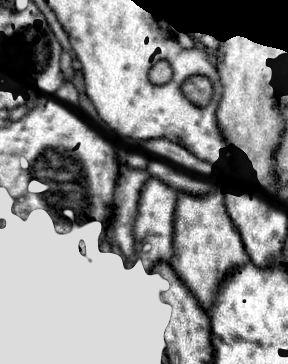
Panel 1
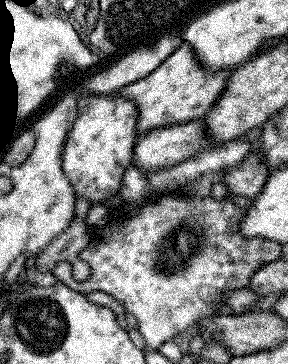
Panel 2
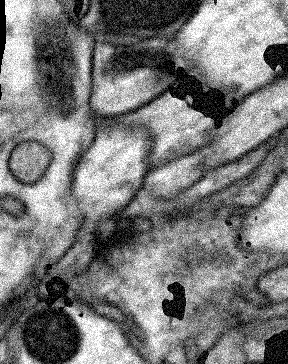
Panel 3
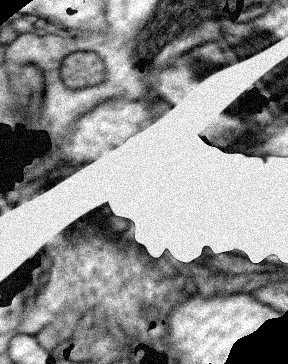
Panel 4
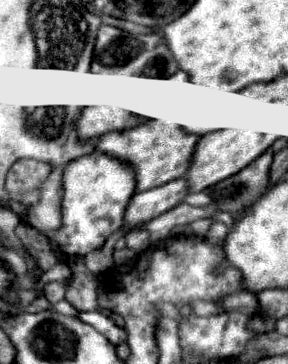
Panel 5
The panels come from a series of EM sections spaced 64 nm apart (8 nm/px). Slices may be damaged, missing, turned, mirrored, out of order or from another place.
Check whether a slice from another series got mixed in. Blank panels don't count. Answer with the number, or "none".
none

